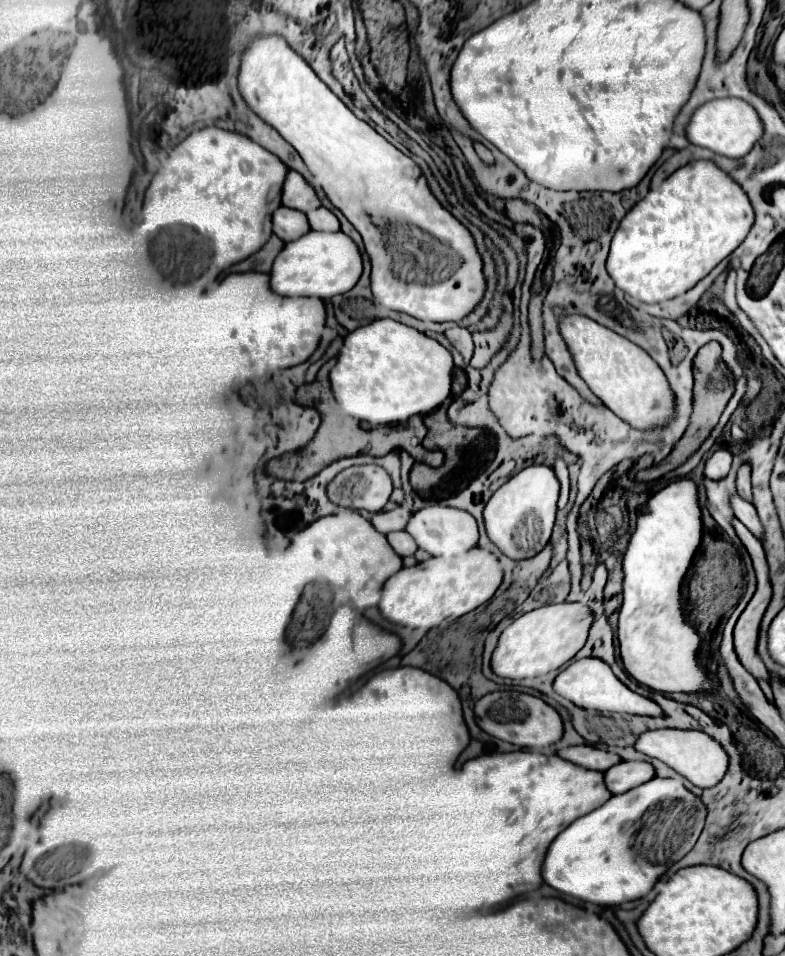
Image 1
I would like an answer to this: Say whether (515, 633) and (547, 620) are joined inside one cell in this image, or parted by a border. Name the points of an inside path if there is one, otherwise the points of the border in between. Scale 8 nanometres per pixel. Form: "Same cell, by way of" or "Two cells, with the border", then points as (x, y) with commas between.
Same cell, by way of (529, 622)

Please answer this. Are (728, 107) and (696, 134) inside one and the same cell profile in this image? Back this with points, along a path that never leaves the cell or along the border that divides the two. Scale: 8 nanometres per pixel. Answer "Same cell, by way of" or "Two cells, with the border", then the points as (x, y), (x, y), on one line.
Same cell, by way of (713, 123)

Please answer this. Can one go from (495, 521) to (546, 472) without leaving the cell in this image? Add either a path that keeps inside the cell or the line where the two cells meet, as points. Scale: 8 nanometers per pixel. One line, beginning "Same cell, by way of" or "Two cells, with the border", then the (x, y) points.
Same cell, by way of (523, 502)

